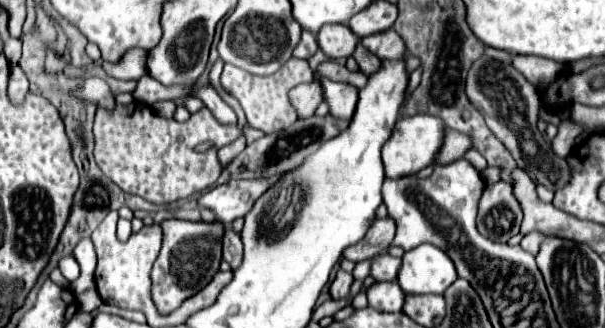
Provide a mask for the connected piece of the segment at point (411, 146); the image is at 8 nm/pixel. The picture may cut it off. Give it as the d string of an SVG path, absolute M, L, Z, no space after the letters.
M417 114L409 118L399 118L395 130L391 132L391 140L383 144L381 158L385 166L385 178L403 178L403 174L415 174L421 168L429 166L435 160L443 144L443 120L431 114Z

